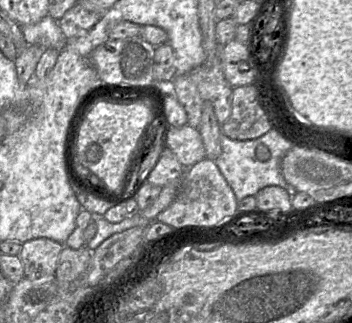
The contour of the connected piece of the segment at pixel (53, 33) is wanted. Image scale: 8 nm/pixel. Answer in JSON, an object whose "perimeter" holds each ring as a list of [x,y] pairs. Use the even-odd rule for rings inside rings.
{"perimeter":[[[46,16],[40,22],[32,25],[21,26],[21,31],[27,44],[38,45],[43,49],[62,50],[65,37],[59,26],[58,20]]]}

